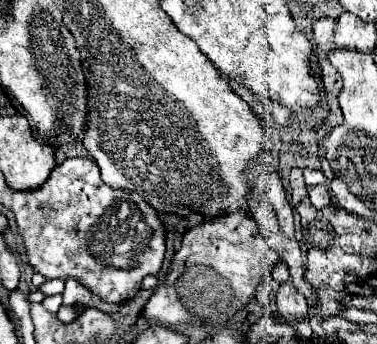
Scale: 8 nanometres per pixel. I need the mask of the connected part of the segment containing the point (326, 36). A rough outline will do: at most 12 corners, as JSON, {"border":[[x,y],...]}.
{"border":[[319,19],[313,25],[313,45],[321,67],[325,55],[335,49],[335,19]]}

